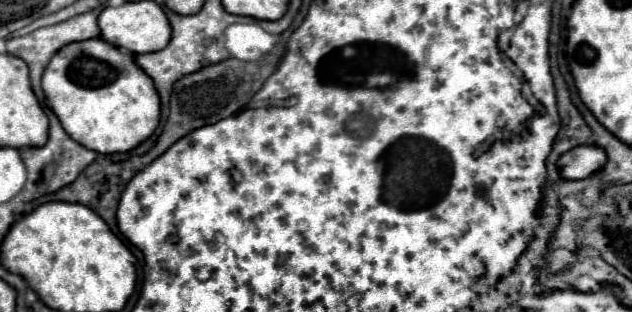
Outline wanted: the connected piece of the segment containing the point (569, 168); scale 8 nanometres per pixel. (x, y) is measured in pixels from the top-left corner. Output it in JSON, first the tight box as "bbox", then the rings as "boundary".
{"bbox":[559,146,607,180],"boundary":[[[577,146],[575,150],[565,152],[559,160],[559,174],[567,180],[583,180],[599,172],[607,162],[607,154],[597,146]]]}

